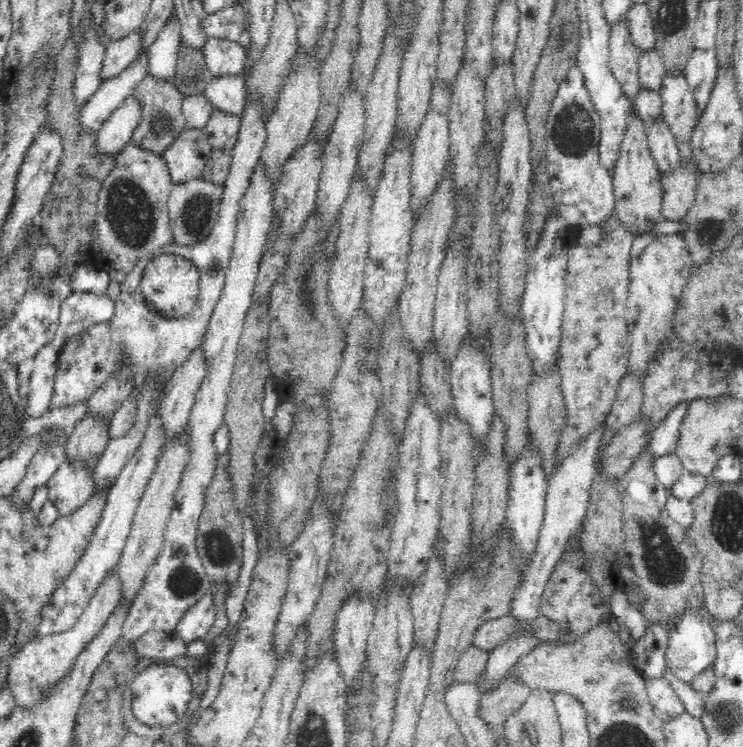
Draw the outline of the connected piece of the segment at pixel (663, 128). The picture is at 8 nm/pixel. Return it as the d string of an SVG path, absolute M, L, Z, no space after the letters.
M663 117L646 122L648 146L662 175L670 174L681 162L676 139Z

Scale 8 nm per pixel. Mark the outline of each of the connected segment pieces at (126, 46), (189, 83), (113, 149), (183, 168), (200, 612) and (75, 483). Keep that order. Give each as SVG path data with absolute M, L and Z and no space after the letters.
M138 30L120 40L110 41L105 46L105 57L100 73L101 80L106 81L116 77L130 64L133 64L143 50L141 37L140 30Z
M182 41L177 55L179 57L175 70L175 88L183 95L205 94L213 74L207 67L203 53L188 47Z
M128 96L124 103L103 122L98 130L95 147L100 155L116 154L133 138L140 119L142 118L142 105L136 97Z
M184 129L161 155L174 184L201 176L212 146L200 129Z
M206 593L192 608L185 612L178 621L174 634L186 642L203 640L215 620L215 616L216 608L212 601L212 593Z
M66 460L55 476L47 482L47 498L60 512L68 516L79 510L94 493L94 469L74 465Z

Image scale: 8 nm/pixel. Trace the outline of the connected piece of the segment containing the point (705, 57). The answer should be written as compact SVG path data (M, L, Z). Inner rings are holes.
M715 46L708 50L694 49L685 66L684 75L695 97L699 115L705 111L714 90L718 67Z

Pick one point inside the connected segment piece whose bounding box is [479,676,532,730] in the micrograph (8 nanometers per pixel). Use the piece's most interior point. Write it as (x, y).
(497, 705)

